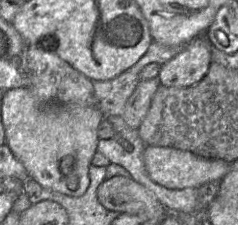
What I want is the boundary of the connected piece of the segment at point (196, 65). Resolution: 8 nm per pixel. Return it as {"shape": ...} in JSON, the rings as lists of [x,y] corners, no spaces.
{"shape":[[[206,35],[199,36],[161,66],[158,80],[167,87],[190,87],[203,79],[212,63],[211,43]]]}

